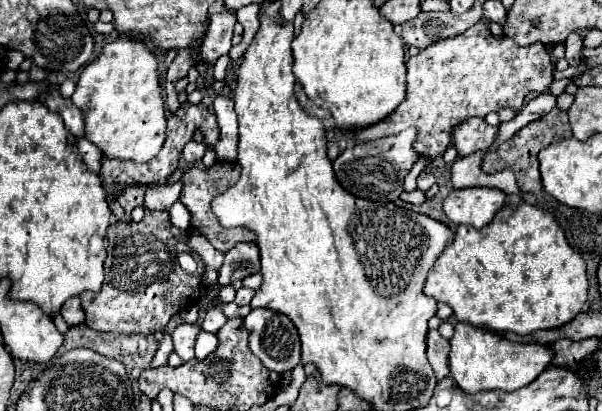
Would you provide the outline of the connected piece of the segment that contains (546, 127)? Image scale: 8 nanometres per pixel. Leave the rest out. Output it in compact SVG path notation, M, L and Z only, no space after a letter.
M554 107L546 117L538 119L538 121L532 121L530 125L526 125L518 133L514 133L514 137L504 141L496 151L488 151L482 157L480 169L484 173L498 173L502 169L510 169L516 175L516 183L518 183L520 191L538 193L542 189L540 171L538 171L538 151L544 147L544 143L552 143L558 137L572 137L572 133L570 133L570 123L568 123L566 111Z

